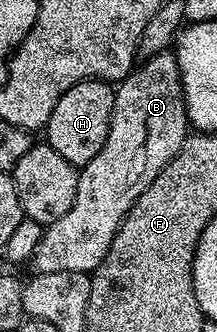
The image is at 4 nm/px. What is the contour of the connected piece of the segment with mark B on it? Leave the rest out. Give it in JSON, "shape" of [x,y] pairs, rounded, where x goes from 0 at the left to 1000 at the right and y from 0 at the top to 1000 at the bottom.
{"shape":[[[756,154],[673,175],[654,190],[544,247],[521,310],[521,358],[502,370],[502,407],[484,443],[410,479],[410,491],[364,509],[355,539],[355,599],[313,645],[281,648],[263,672],[212,681],[189,732],[161,750],[152,804],[161,822],[244,816],[355,816],[415,825],[461,798],[465,780],[498,762],[502,735],[530,717],[567,657],[631,611],[631,599],[677,572],[687,551],[816,467],[843,425],[871,410],[862,325],[834,262],[834,226],[806,187],[802,157]]]}

